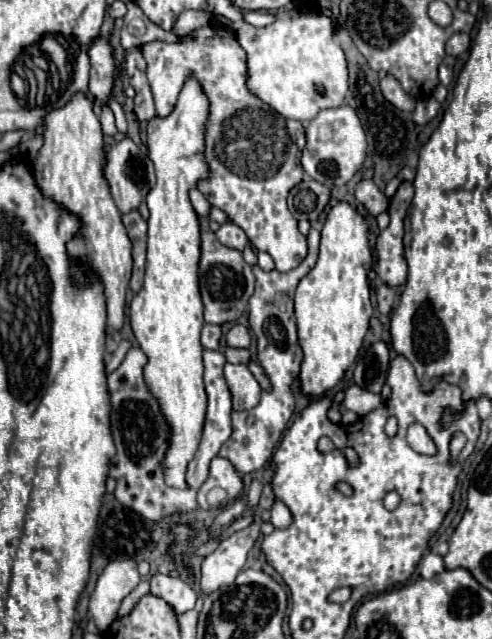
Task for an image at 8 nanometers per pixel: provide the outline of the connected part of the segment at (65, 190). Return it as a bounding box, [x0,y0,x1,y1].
[34,93,132,333]

